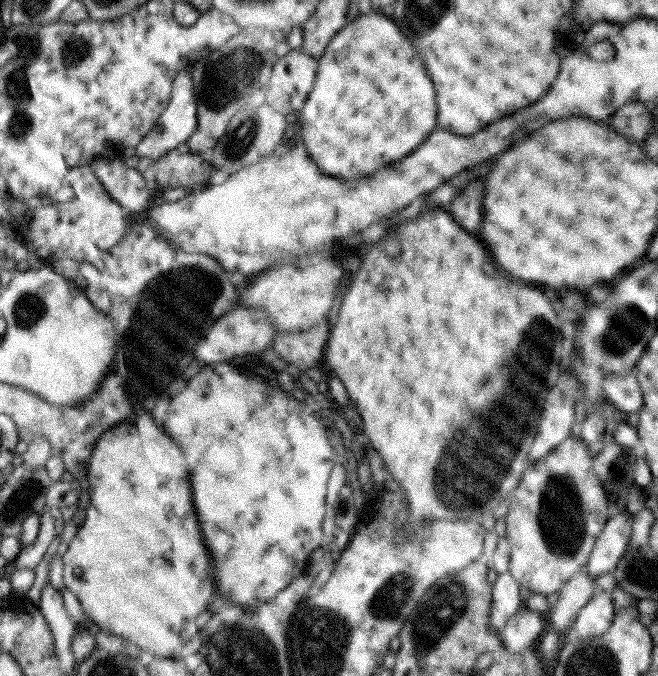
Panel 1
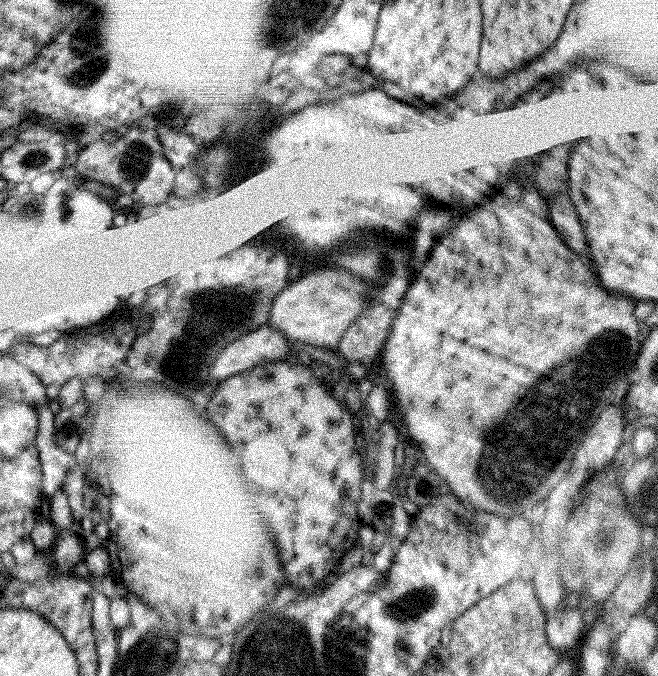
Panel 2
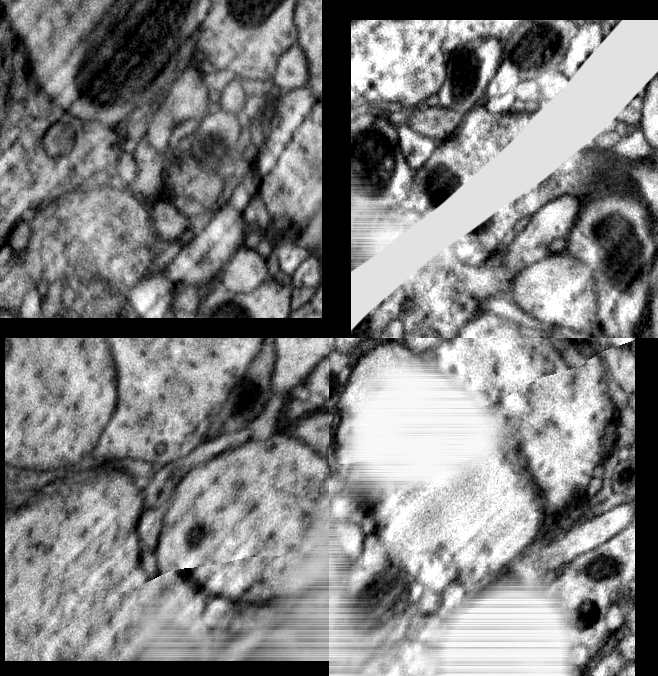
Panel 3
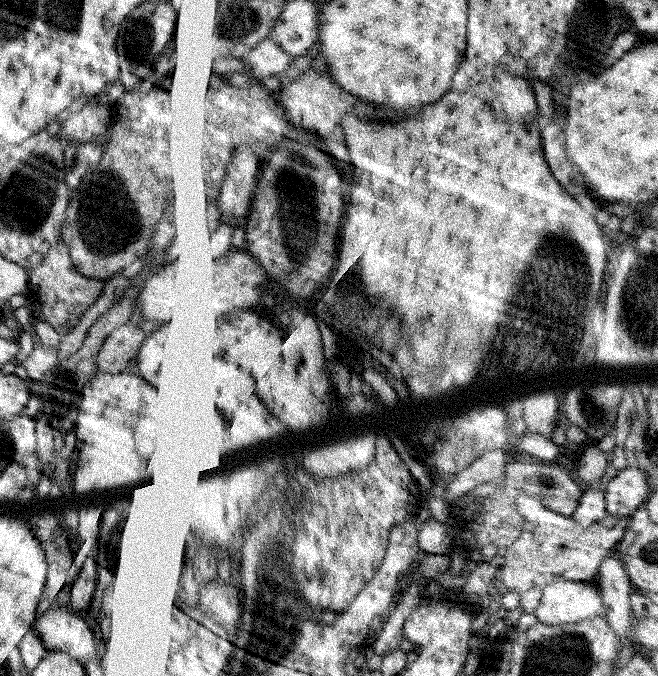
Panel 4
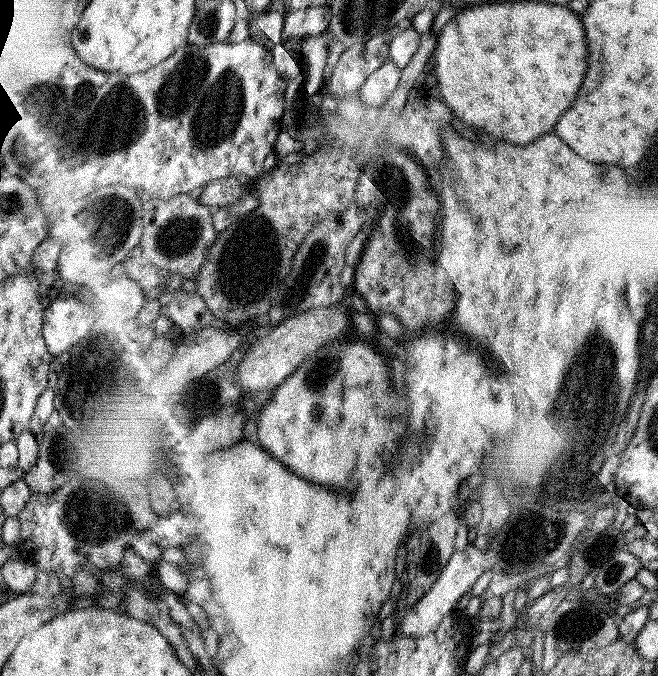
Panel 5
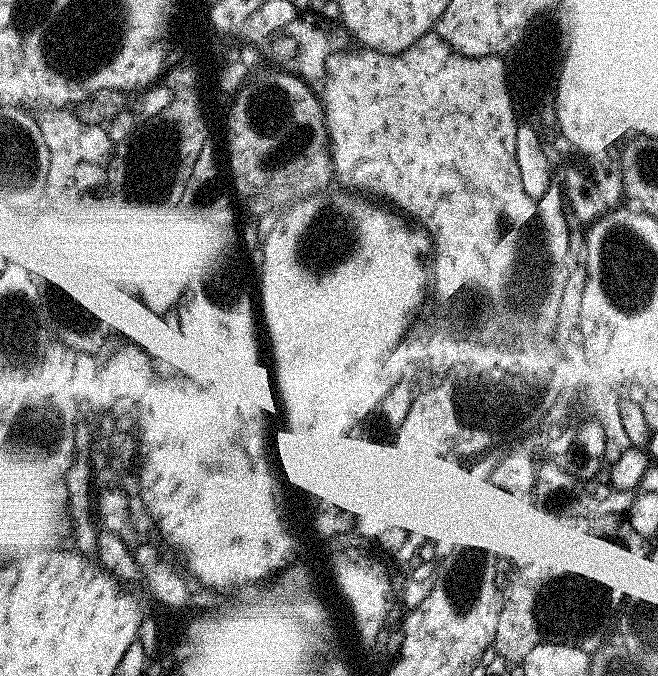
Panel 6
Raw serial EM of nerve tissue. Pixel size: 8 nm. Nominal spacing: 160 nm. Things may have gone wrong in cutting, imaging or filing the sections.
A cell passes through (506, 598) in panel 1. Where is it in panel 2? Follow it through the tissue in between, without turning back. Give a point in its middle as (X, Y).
(548, 585)

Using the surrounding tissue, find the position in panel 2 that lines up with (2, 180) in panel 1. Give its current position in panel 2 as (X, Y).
(72, 118)

